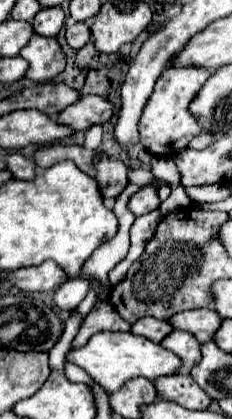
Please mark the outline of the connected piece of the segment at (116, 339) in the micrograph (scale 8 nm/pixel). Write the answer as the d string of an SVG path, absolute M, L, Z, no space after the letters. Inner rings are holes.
M108 331L94 333L84 347L70 351L68 359L78 367L82 367L94 381L98 381L110 393L124 387L124 383L130 379L146 377L150 381L156 381L158 377L176 375L182 367L182 359L178 359L178 355L174 355L172 351L164 349L158 343L152 343L150 339L144 339L134 333L108 333Z

